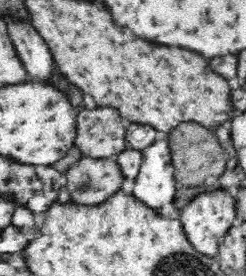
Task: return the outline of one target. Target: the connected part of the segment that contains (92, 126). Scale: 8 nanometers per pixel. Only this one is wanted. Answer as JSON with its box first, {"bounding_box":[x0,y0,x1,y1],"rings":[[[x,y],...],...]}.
{"bounding_box":[74,108,130,159],"rings":[[[95,108],[78,112],[77,133],[74,145],[79,147],[83,156],[92,159],[116,159],[127,150],[126,131],[130,122],[120,115],[119,110]]]}

